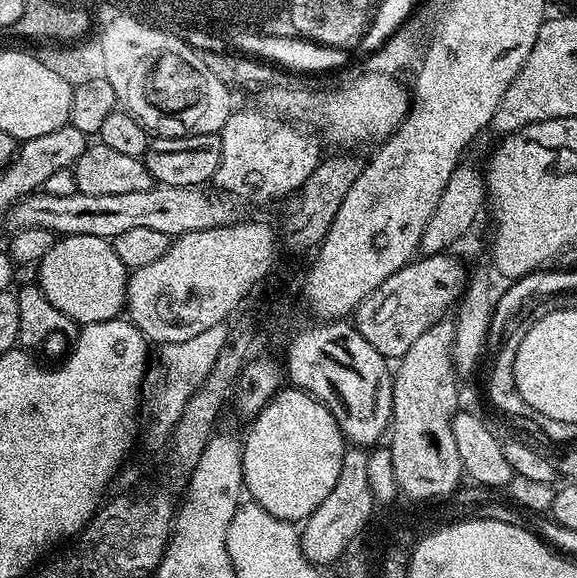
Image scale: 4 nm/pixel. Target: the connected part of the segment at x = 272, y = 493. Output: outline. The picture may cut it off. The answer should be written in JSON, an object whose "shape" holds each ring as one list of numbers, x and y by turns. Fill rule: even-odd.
{"shape":[[294,387,280,388,279,392,271,398,270,403,262,409,259,414,250,422,251,430,247,433,247,441,242,442,243,447,243,487,248,497,254,504,259,505,265,511,269,511,269,515,273,515,282,521,290,521,292,523,302,523,311,516,313,511,317,511,317,507,321,507,321,503,325,503,325,495,329,495,329,491,333,491,333,487,337,483,337,475,341,475,341,463,345,452,345,438,342,431,337,427,337,423,333,419,333,415,318,401,316,397,310,393,303,392,302,389]]}

